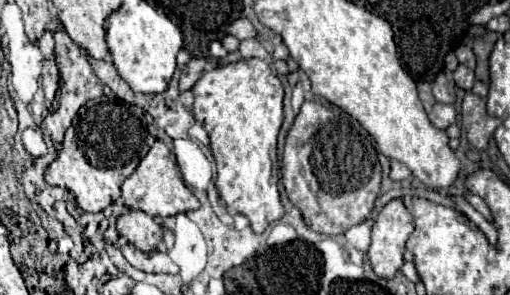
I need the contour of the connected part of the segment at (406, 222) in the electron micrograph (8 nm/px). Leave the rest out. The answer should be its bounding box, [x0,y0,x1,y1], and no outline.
[369,199,413,279]

